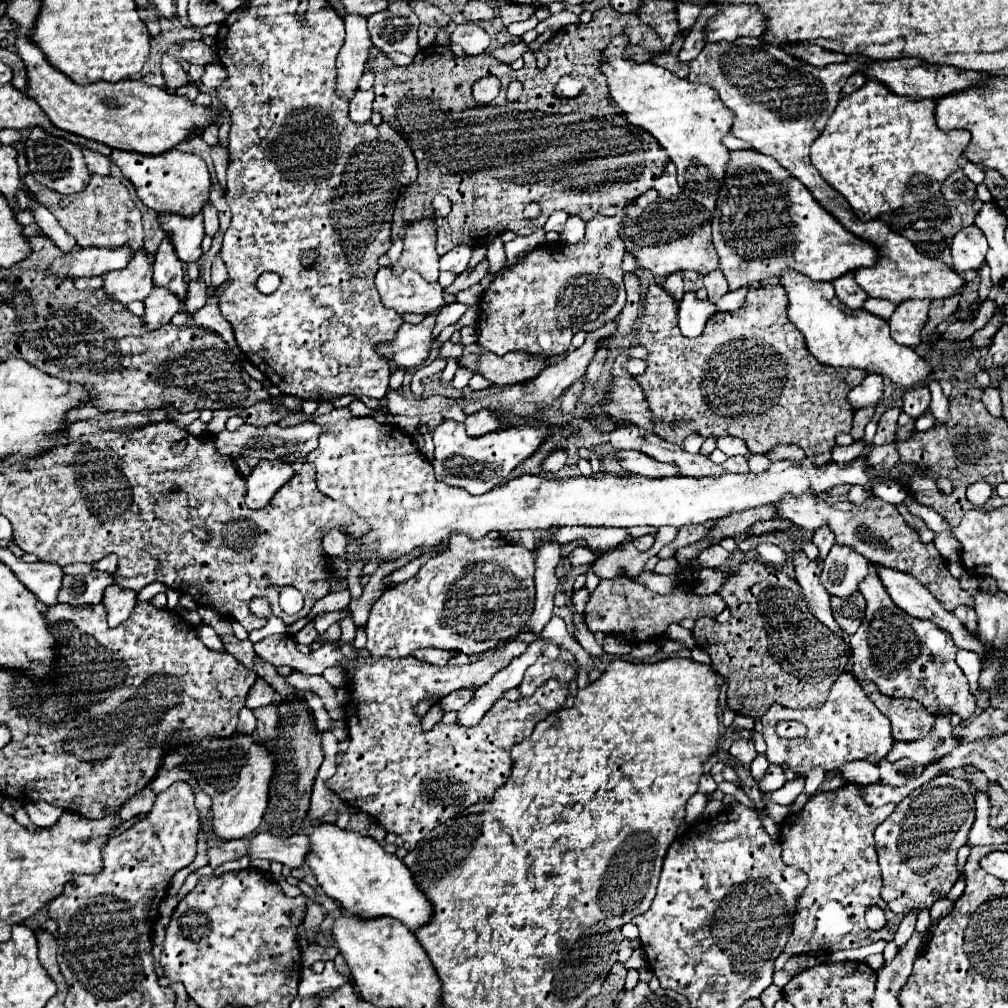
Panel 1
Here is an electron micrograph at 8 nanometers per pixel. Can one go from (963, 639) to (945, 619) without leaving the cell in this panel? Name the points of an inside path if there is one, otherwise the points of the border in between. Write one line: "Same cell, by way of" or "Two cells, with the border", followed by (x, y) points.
Same cell, by way of (954, 628)

